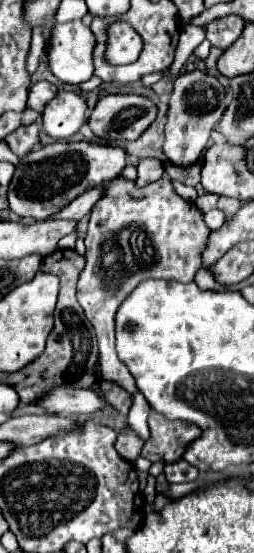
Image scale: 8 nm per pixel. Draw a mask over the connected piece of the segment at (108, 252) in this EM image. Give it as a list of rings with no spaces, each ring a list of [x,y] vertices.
[[[162,176],[154,184],[134,188],[134,182],[114,178],[106,184],[106,196],[100,198],[92,212],[86,234],[86,264],[78,280],[78,302],[84,308],[86,318],[96,330],[98,338],[98,370],[102,380],[114,382],[132,396],[128,412],[130,428],[140,436],[148,438],[148,412],[146,398],[136,388],[128,368],[118,360],[114,350],[114,314],[124,298],[148,278],[166,278],[176,282],[192,282],[196,272],[204,266],[200,252],[206,244],[210,230],[202,218],[202,212],[194,202],[180,198],[168,176]]]

